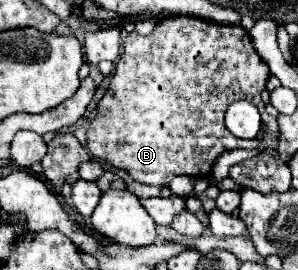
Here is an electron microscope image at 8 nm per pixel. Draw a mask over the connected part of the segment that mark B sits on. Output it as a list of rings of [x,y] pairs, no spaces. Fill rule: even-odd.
[[[170,16],[156,24],[156,30],[148,36],[130,32],[124,40],[124,52],[116,64],[114,76],[102,100],[98,102],[98,114],[90,120],[86,132],[86,146],[90,154],[118,170],[128,172],[134,180],[144,184],[166,186],[174,176],[186,174],[192,178],[206,178],[216,158],[234,148],[276,148],[278,130],[276,118],[268,116],[260,98],[270,76],[268,64],[256,54],[248,32],[242,26],[216,24],[192,16]],[[238,100],[252,102],[268,128],[262,144],[258,140],[236,138],[224,124],[226,108]]]

